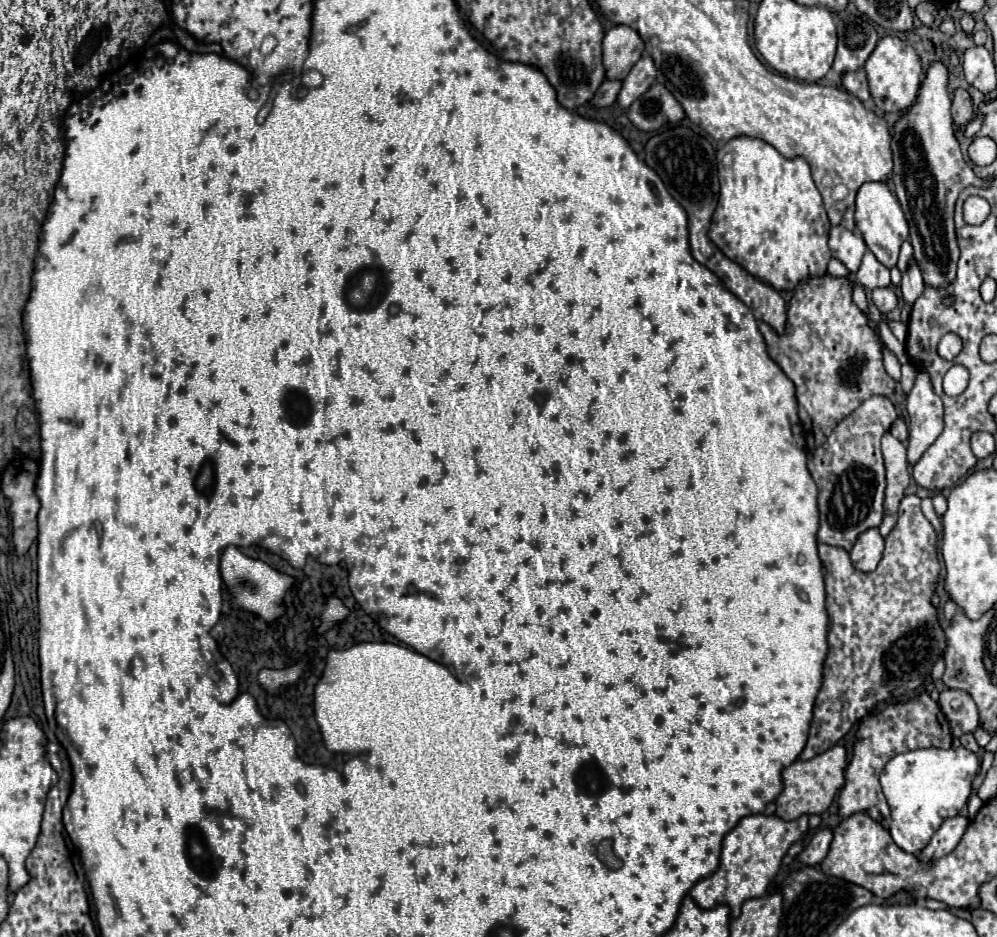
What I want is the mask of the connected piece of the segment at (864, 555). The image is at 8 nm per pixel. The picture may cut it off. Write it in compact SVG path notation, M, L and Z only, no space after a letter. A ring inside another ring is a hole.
M870 527L868 531L864 531L864 535L860 535L860 539L856 539L850 551L850 559L858 571L874 571L878 561L882 559L882 551L884 539L876 527Z

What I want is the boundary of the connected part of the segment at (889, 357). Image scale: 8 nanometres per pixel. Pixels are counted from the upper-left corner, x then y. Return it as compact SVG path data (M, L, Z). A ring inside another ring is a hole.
M884 349L884 365L886 365L888 375L890 375L894 381L898 381L898 379L900 379L900 363L898 363L898 359L896 359L890 351L886 351L886 349Z

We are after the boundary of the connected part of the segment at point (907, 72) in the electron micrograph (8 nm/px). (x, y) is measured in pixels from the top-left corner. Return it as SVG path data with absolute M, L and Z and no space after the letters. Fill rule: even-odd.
M892 35L882 37L878 41L876 49L872 51L872 55L868 57L864 69L868 73L870 95L880 111L884 111L884 113L904 111L916 101L916 93L922 83L924 71L922 71L922 63L920 63L920 57L916 55L916 51L910 45L906 45L902 39L892 37Z

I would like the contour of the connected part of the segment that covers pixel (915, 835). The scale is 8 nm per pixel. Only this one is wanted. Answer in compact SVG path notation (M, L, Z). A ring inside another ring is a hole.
M962 745L950 749L916 749L892 757L880 773L880 785L892 813L890 835L896 845L906 853L920 853L942 821L964 809L978 769L978 755Z

